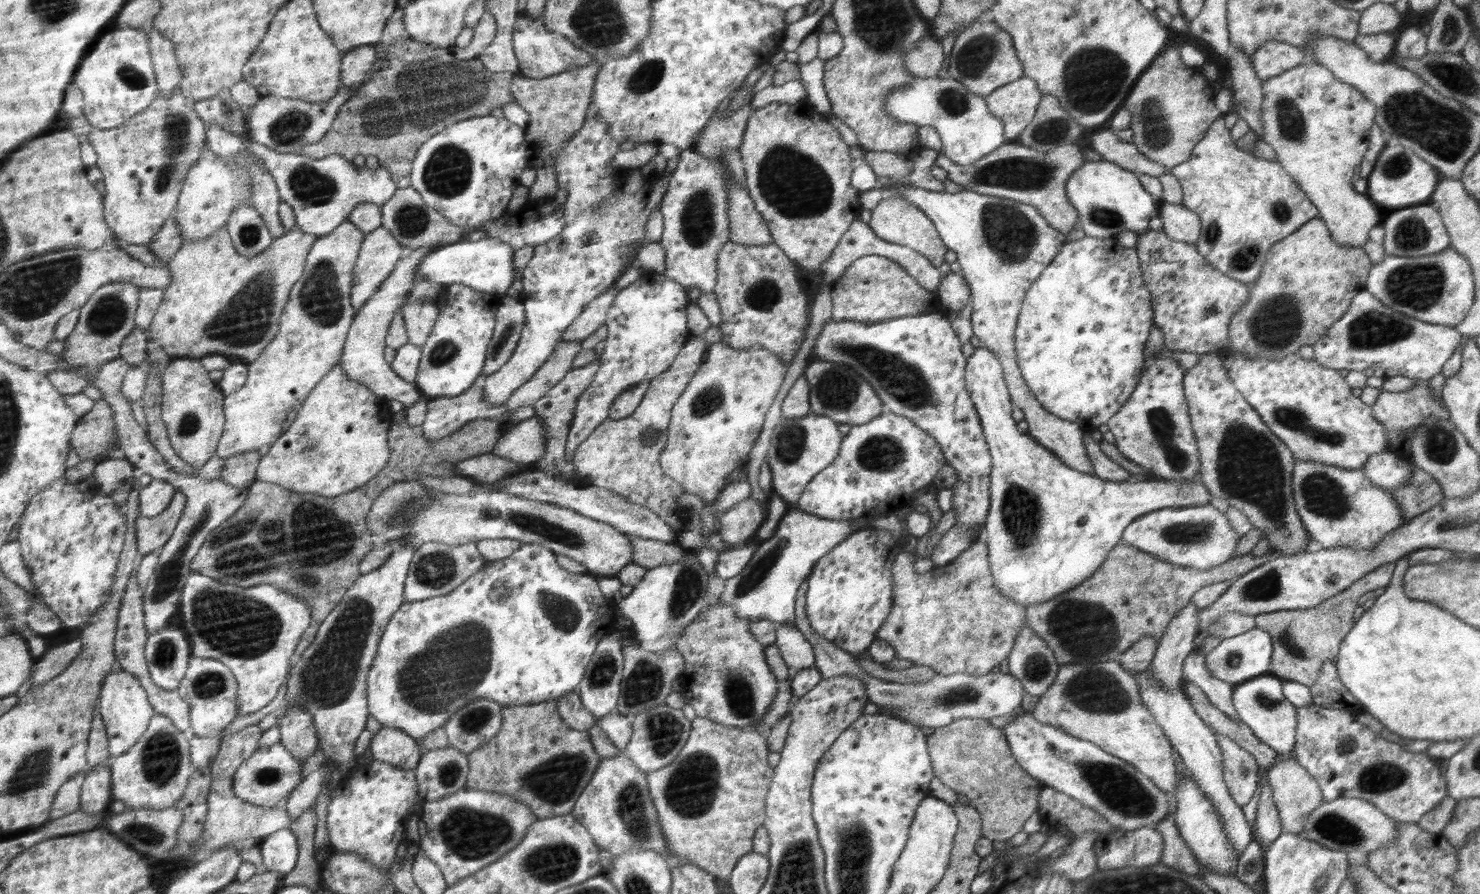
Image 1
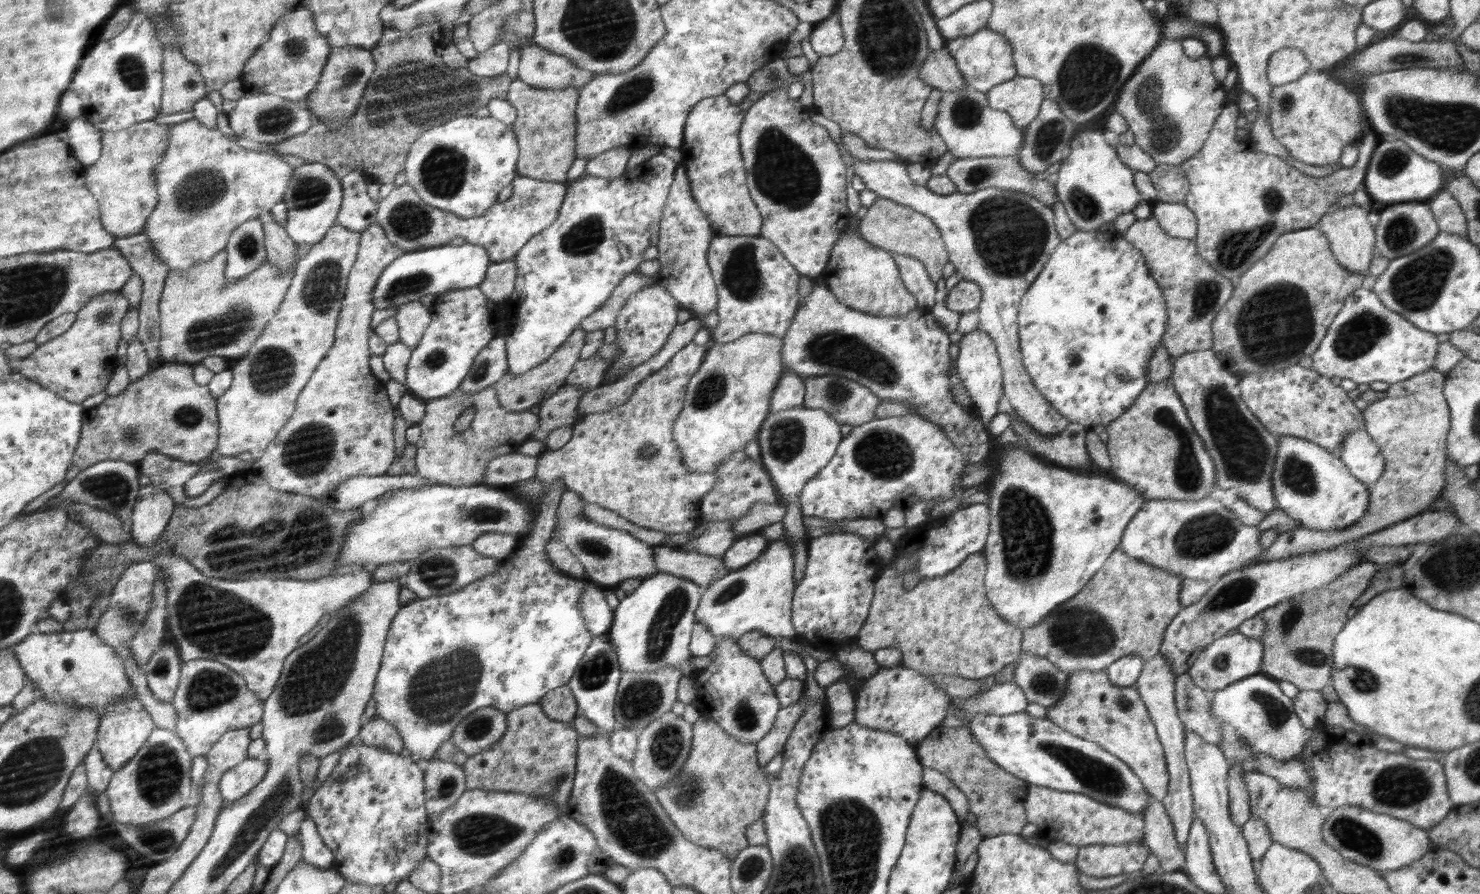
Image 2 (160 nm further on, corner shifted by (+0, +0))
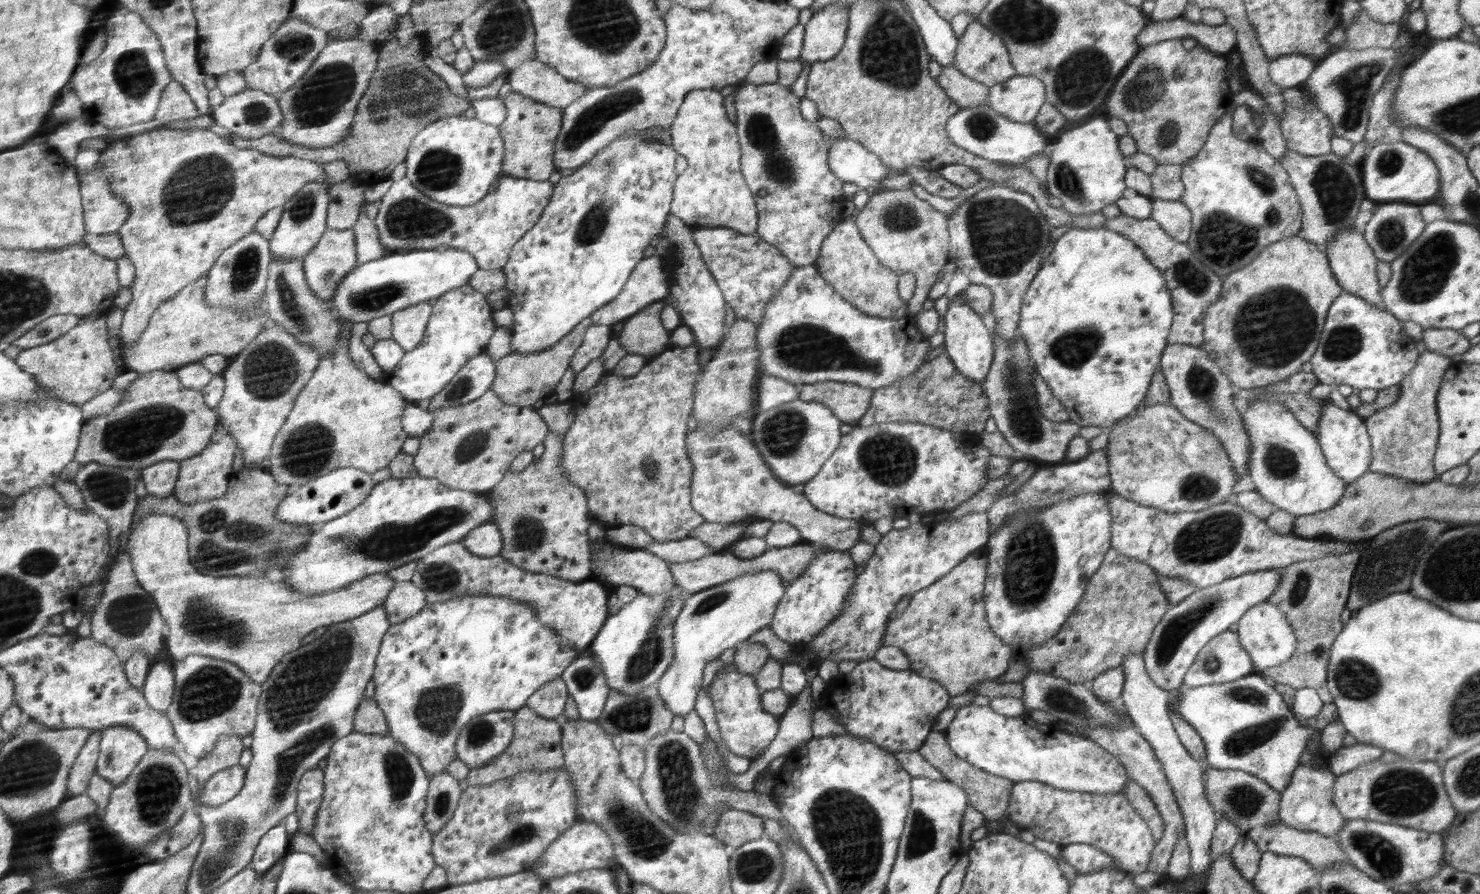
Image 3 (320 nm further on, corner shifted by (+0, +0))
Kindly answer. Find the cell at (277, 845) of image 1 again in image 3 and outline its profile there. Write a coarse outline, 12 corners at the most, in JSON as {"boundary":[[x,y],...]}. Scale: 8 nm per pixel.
{"boundary":[[285,823],[258,844],[252,868],[265,873],[290,850]]}

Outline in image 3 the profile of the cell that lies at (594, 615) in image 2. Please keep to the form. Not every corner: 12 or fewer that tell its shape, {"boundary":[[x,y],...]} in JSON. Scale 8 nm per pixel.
{"boundary":[[462,542],[416,560],[425,601],[512,596],[575,646],[609,618],[601,582],[481,557]]}

